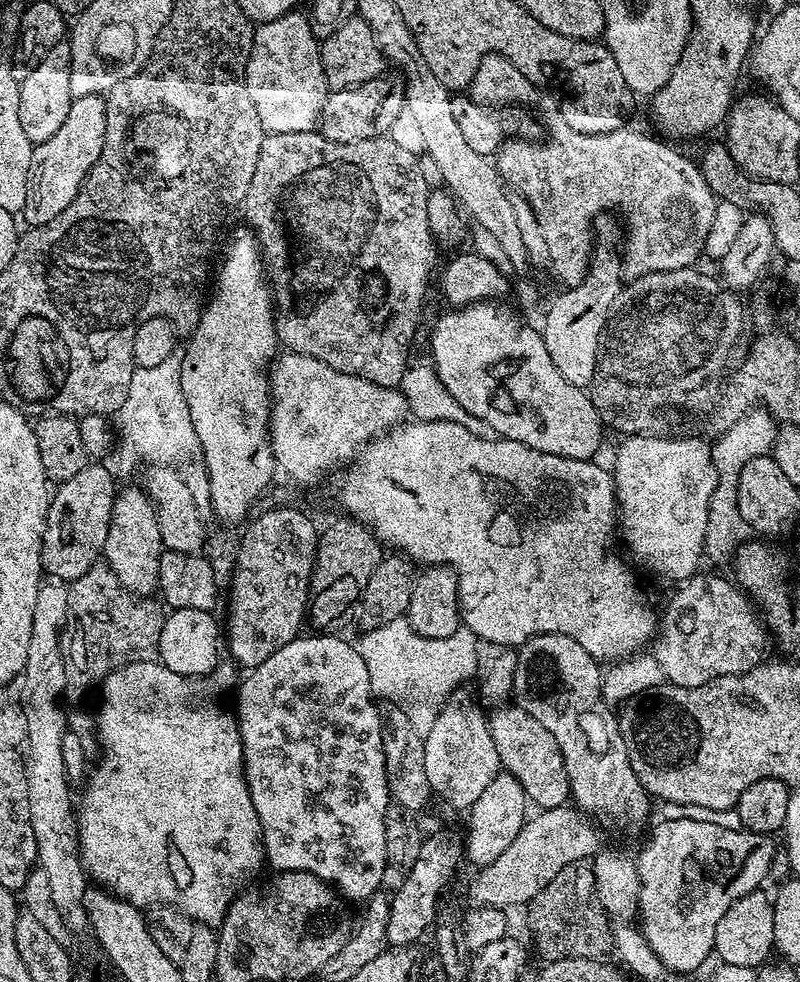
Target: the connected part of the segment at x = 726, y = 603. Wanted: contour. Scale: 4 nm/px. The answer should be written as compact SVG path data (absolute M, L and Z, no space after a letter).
M700 570L688 580L679 581L677 588L680 589L669 598L668 609L664 616L662 612L654 637L654 655L667 683L687 688L702 686L714 678L749 672L765 659L764 647L770 644L769 633L751 599L729 577L728 580L724 576Z

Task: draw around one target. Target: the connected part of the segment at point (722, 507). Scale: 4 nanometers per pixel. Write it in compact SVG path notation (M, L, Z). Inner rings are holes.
M753 406L730 426L716 441L712 449L712 464L717 468L719 480L717 489L714 490L712 501L709 504L709 522L705 532L705 549L707 555L713 556L718 563L729 563L730 557L741 544L745 543L746 525L738 514L736 505L736 487L738 486L738 474L746 462L753 460L755 456L766 456L772 451L772 445L776 442L778 431L777 421L771 412L763 406Z

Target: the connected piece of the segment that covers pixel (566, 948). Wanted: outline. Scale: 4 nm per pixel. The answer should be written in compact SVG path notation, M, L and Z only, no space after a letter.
M591 863L570 864L559 870L553 880L550 880L541 892L527 903L526 911L528 911L528 928L536 935L536 944L540 947L541 954L545 956L543 958L545 961L565 960L575 956L594 960L607 957L607 952L613 951L614 928L612 924L607 924L609 921L599 905Z

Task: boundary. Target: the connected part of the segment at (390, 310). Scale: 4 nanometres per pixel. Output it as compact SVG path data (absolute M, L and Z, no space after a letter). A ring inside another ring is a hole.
M319 130L315 132L277 132L265 135L262 151L258 154L258 166L254 170L254 179L242 205L242 213L248 219L258 247L266 265L266 276L270 281L270 291L274 301L274 319L276 321L276 339L289 352L306 354L318 358L342 374L366 378L383 388L395 388L402 382L402 374L410 367L408 351L412 348L412 339L416 336L416 327L420 324L420 303L424 300L424 287L428 284L428 275L432 272L432 263L436 260L438 245L430 234L426 222L426 198L430 183L424 177L421 157L410 153L403 146L391 140L389 135L366 138L366 142L330 142Z

